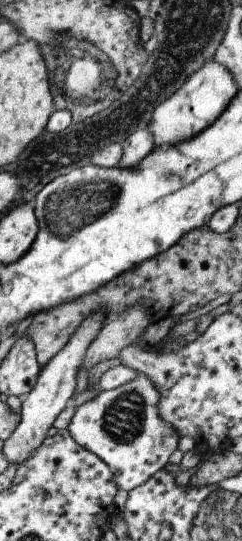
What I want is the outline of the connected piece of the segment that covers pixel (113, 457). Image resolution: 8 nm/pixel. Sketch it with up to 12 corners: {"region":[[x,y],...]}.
{"region":[[136,378],[78,406],[68,425],[130,492],[164,468],[178,430]]}

